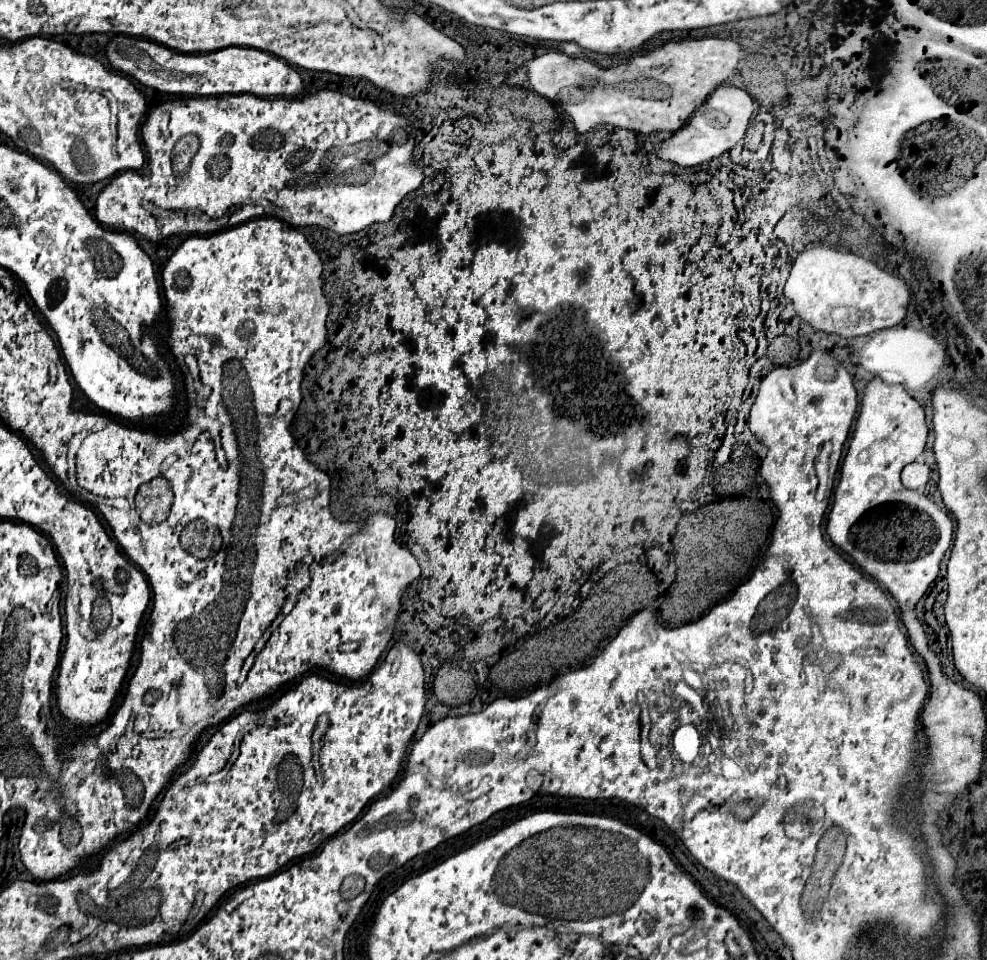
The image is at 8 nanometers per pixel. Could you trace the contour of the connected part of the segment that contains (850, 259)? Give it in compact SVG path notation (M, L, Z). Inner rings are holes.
M814 245L804 249L792 263L784 295L792 299L796 313L812 327L840 337L858 337L898 325L906 317L910 287L904 279L880 269L864 257L840 253L834 247ZM800 303L812 303L812 311L804 311Z

